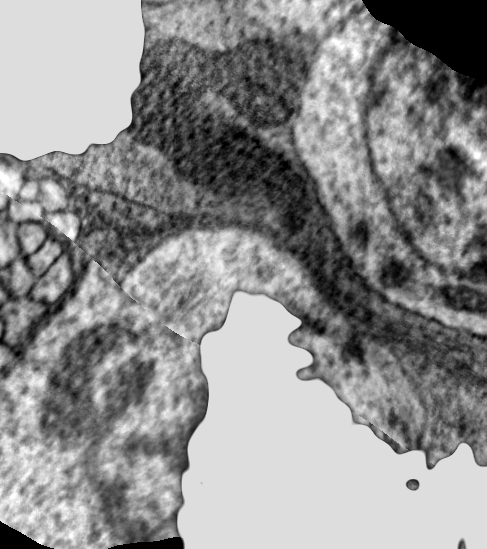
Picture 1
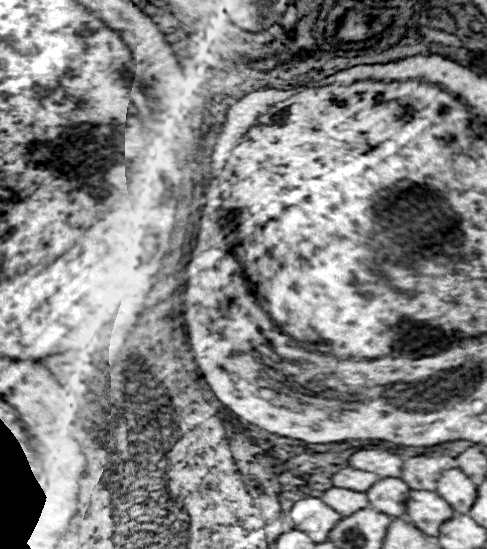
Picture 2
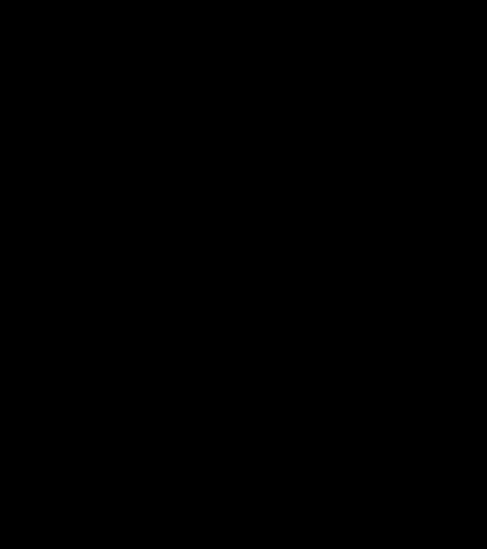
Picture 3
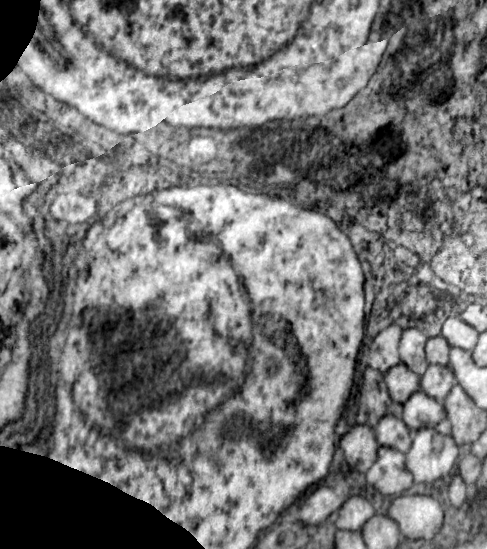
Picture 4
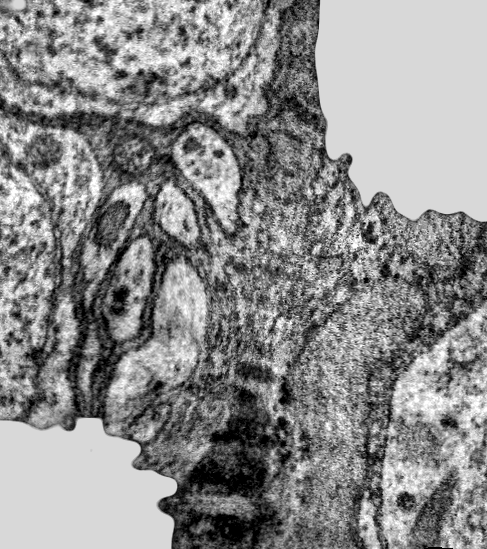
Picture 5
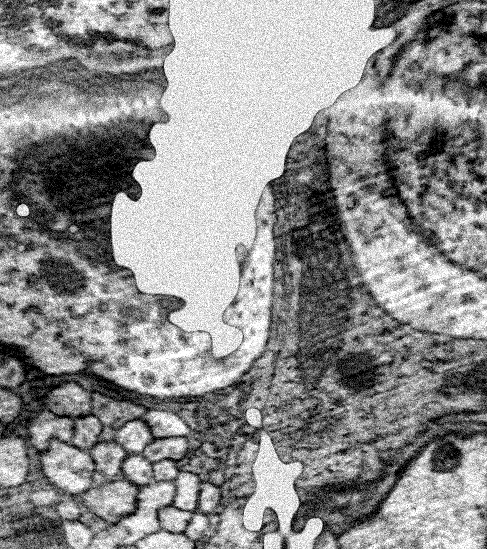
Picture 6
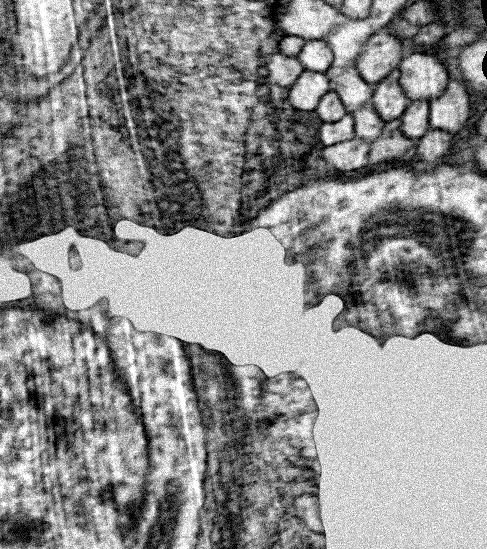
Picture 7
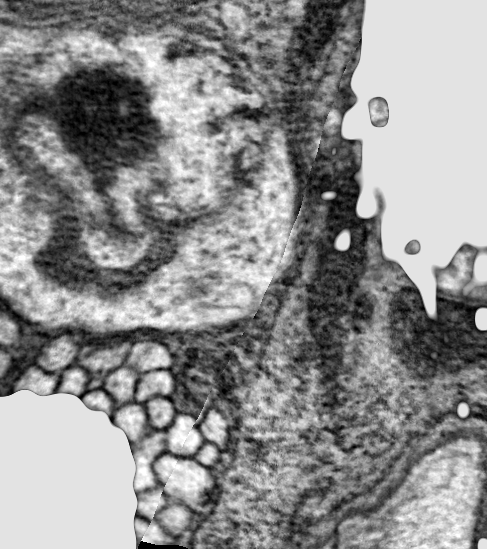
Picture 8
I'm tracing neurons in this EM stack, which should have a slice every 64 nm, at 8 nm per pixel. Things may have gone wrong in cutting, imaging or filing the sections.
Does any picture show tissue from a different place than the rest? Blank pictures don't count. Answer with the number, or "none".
5

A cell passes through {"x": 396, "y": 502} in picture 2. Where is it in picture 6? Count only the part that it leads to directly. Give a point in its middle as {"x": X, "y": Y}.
{"x": 135, "y": 435}

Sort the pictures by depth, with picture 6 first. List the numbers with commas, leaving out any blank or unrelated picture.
6, 4, 8, 7, 1, 2

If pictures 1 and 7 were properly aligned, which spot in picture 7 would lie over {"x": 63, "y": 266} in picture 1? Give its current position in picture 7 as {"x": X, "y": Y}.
{"x": 336, "y": 154}

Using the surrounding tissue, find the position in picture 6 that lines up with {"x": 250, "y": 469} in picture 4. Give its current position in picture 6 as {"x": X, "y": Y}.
{"x": 27, "y": 303}

